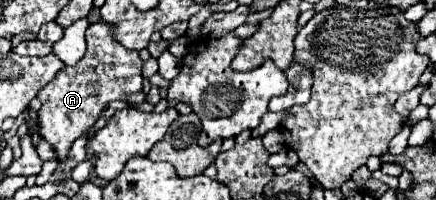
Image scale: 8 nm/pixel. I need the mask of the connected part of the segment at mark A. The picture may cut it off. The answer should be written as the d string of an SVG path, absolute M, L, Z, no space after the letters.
M92 23L86 29L88 51L80 63L64 67L44 89L38 91L38 99L42 101L42 109L38 111L38 133L54 145L60 161L66 159L72 143L92 129L106 103L126 99L142 89L142 59L138 57L138 51L130 51L116 43L110 29L108 23Z

